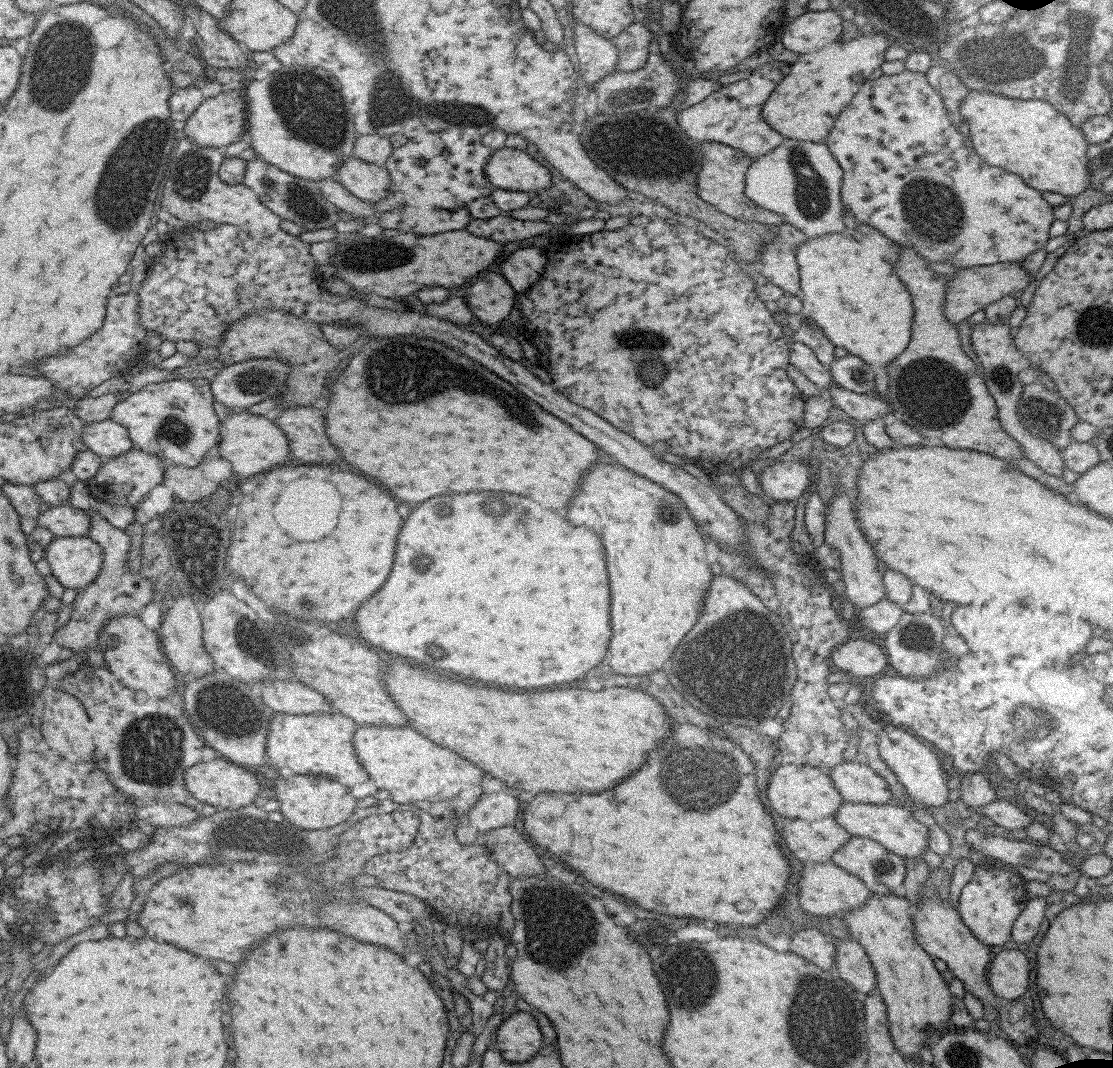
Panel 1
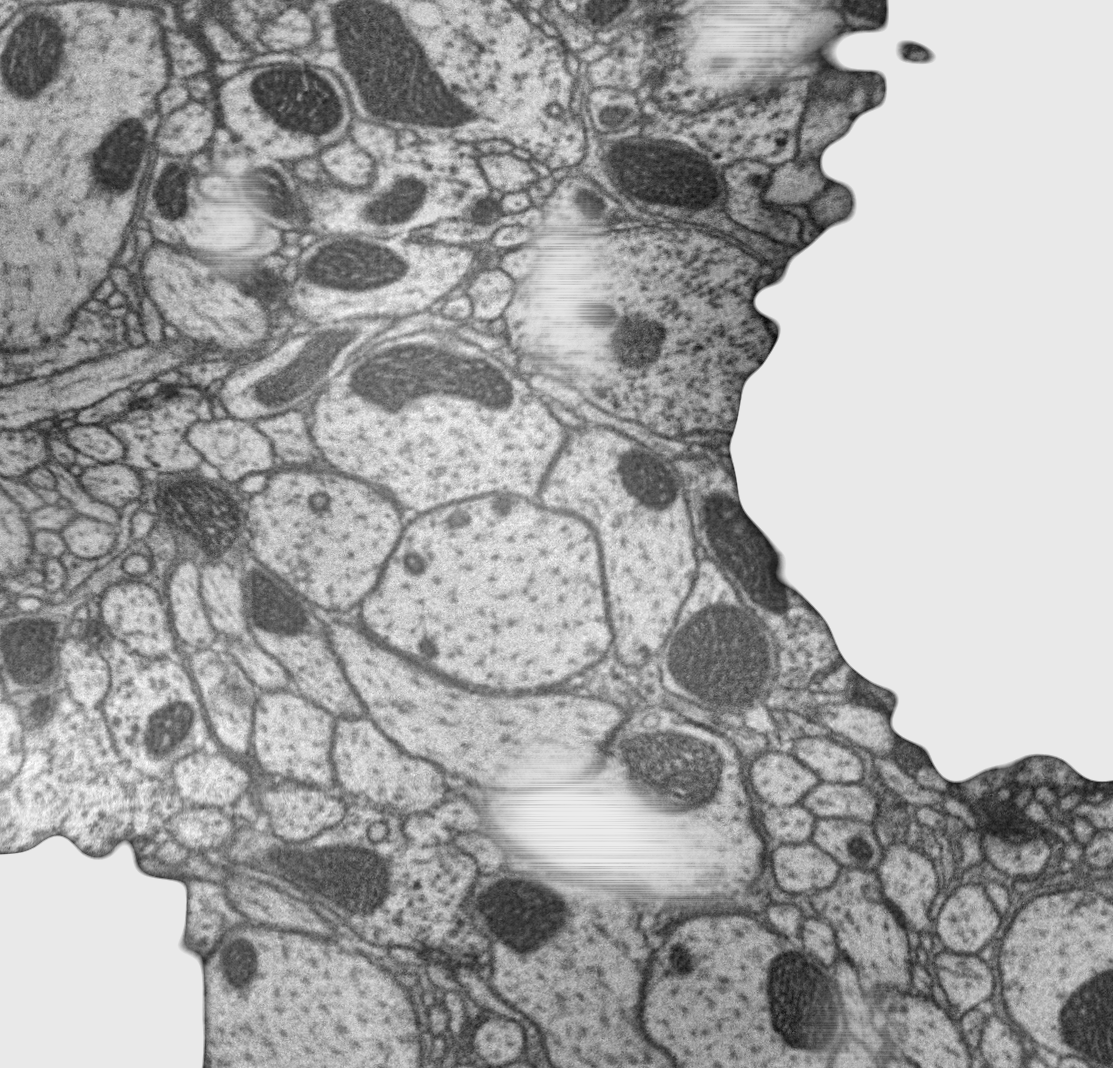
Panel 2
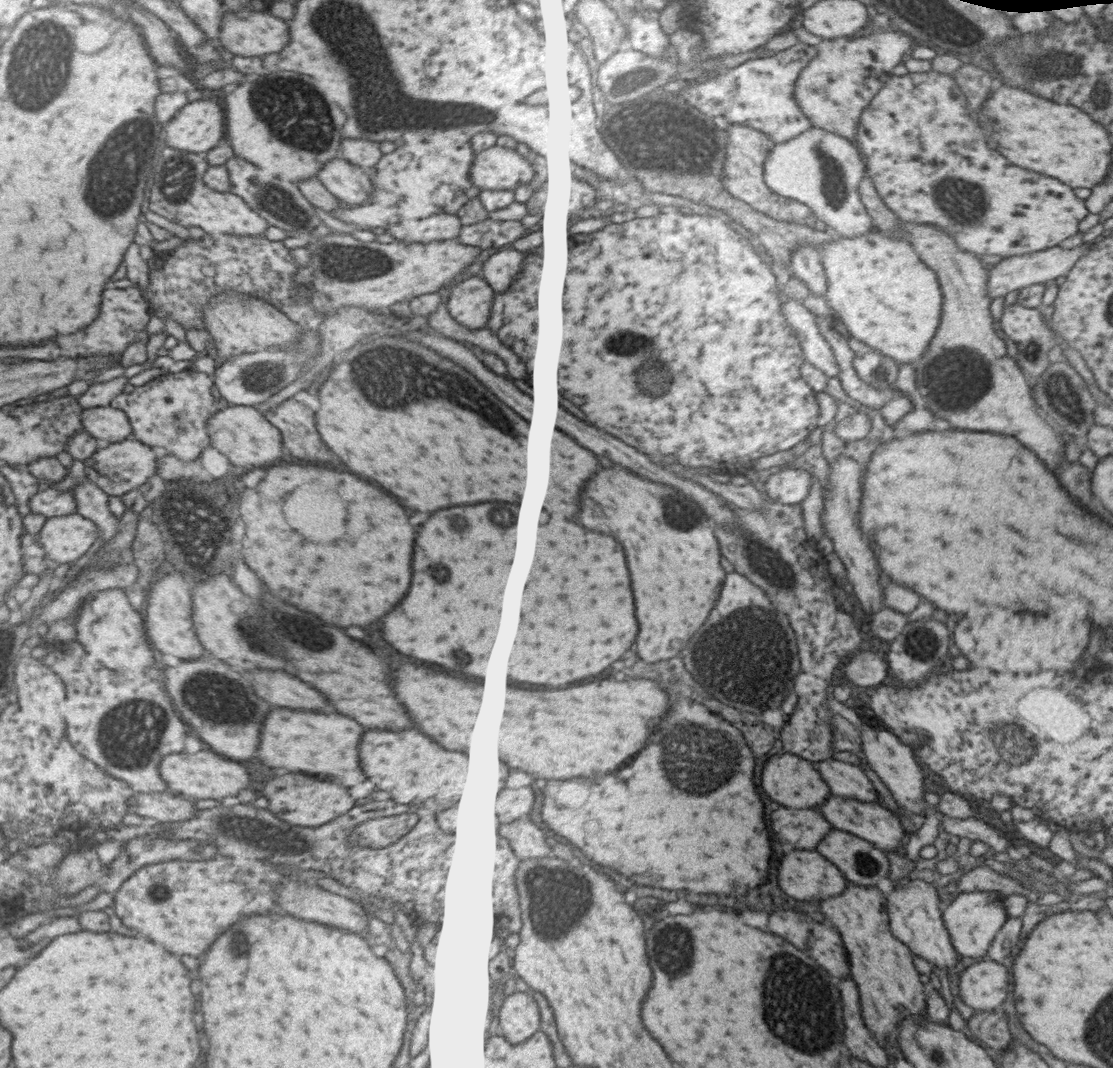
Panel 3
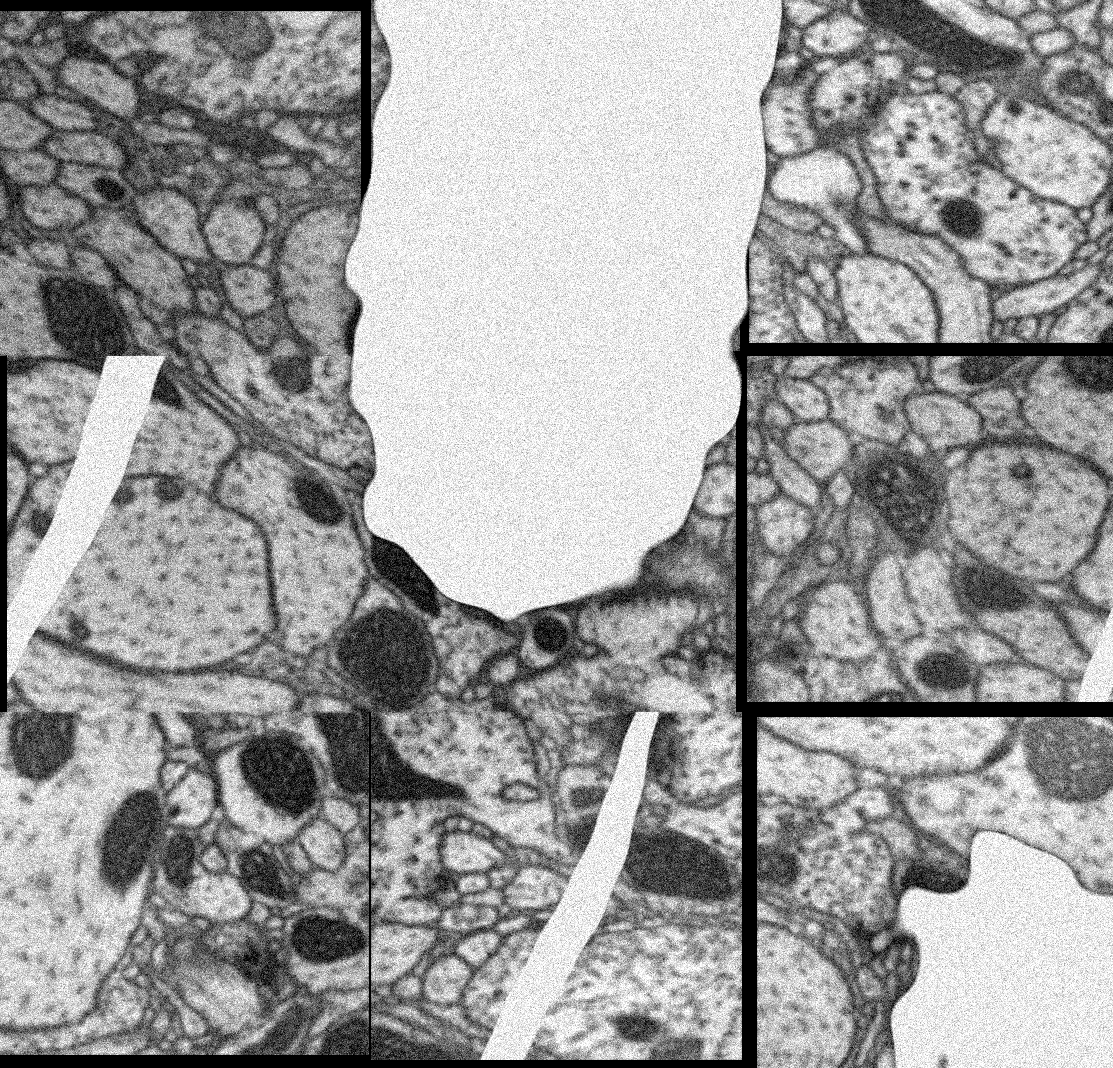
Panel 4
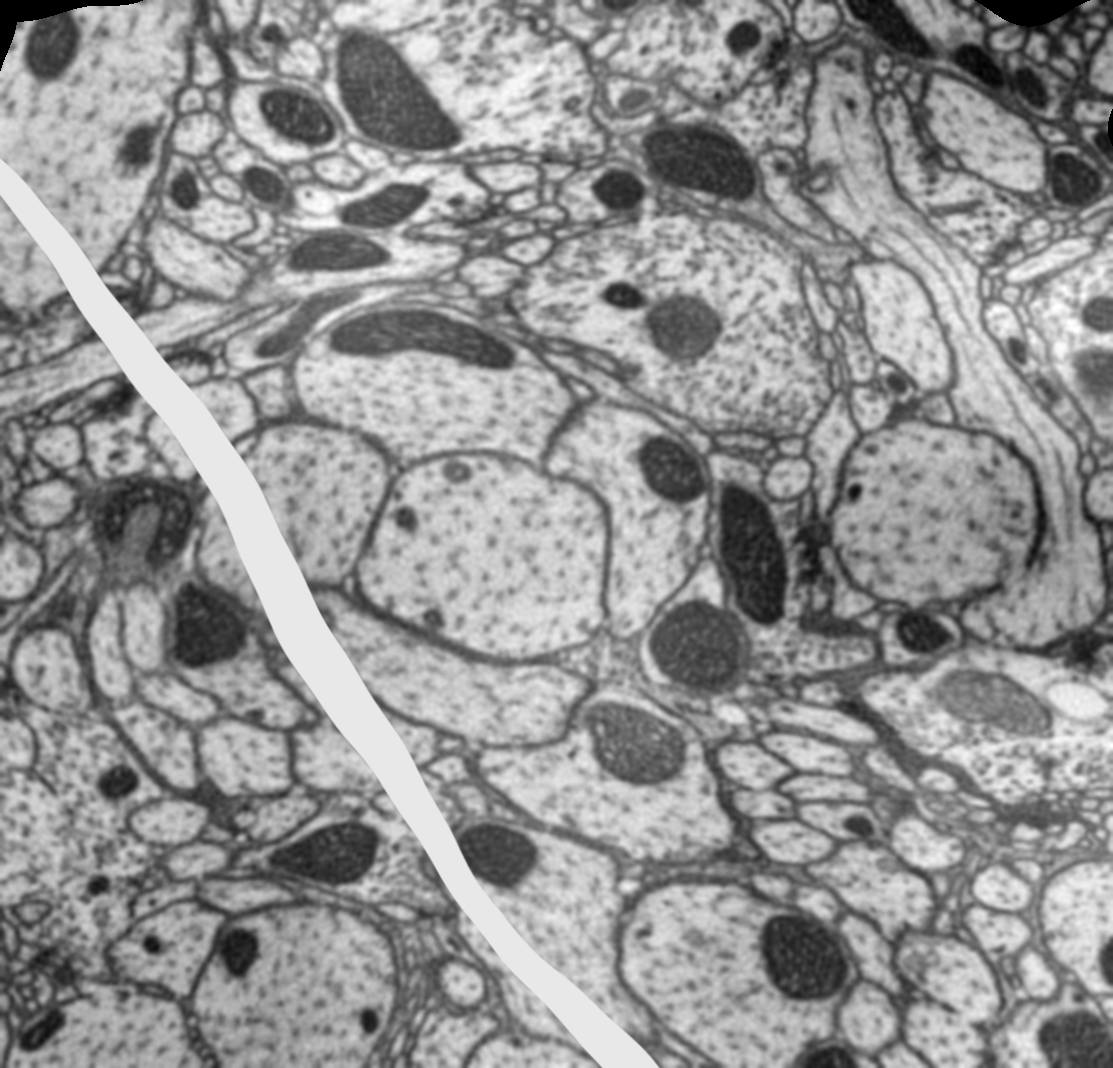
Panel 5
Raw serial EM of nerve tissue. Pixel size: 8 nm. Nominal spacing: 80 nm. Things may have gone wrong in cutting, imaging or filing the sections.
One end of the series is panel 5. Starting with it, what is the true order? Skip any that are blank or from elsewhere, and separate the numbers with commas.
5, 2, 4, 3, 1

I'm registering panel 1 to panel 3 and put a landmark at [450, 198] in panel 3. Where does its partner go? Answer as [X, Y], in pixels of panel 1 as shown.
[459, 193]

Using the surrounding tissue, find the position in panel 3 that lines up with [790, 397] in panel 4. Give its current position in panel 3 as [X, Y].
[88, 423]

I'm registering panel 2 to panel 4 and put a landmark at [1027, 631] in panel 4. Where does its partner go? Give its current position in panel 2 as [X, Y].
[314, 665]

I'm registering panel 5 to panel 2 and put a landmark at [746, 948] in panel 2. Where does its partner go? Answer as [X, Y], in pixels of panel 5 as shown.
[742, 915]

